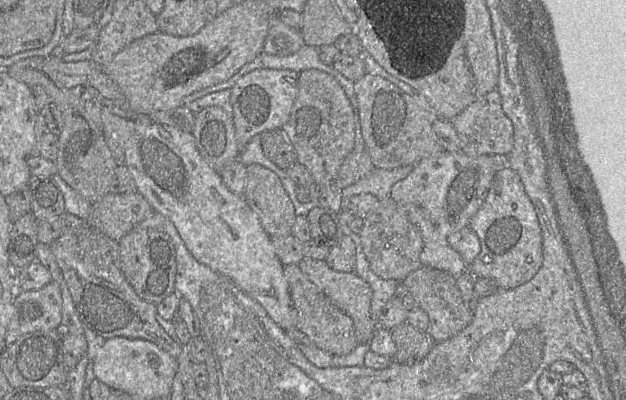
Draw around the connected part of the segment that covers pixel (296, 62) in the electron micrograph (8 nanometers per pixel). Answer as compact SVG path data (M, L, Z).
M303 45L295 53L291 55L281 56L261 52L251 62L245 64L242 68L240 68L240 70L238 70L232 77L230 77L226 81L223 81L216 85L194 92L189 96L186 96L183 100L183 104L190 104L193 101L199 99L200 97L203 97L210 93L231 89L242 76L256 69L288 69L296 72L301 72L306 69L318 69L333 76L344 89L351 103L354 113L354 150L367 150L362 136L358 101L354 91L354 82L346 78L332 65L327 65L323 63L319 58L318 48L319 47Z

